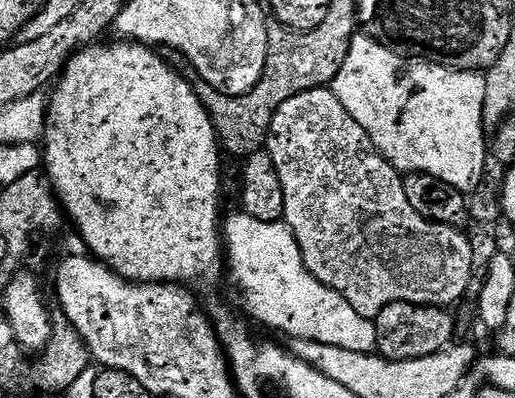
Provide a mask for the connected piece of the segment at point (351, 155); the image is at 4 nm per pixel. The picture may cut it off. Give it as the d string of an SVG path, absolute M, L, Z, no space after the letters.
M333 89L309 90L292 96L292 100L288 100L274 113L265 149L269 150L272 156L272 164L276 164L280 188L284 188L284 221L296 236L296 244L300 248L308 272L312 272L312 276L316 276L320 284L340 292L340 296L344 296L344 300L348 300L348 304L352 304L352 308L356 308L360 316L373 320L381 310L388 308L388 304L397 302L407 302L413 306L450 308L453 307L453 302L467 297L466 289L472 280L472 244L469 237L457 226L445 226L439 222L428 221L424 216L420 216L420 212L416 212L416 208L412 208L412 204L408 204L408 196L404 196L403 175L394 169L394 165L383 154L378 153L368 132L364 132L364 128L356 124L348 108L344 108L344 104L340 104L340 100L334 95Z

